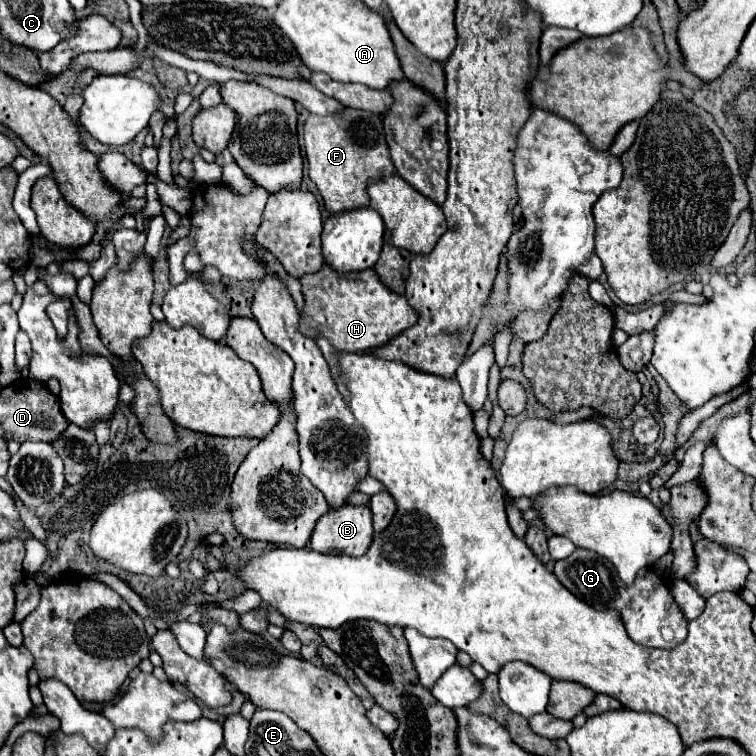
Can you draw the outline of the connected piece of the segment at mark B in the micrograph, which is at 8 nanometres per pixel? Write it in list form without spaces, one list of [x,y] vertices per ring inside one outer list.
[[[342,506],[336,512],[326,512],[310,536],[310,548],[316,552],[338,552],[346,556],[362,556],[372,542],[372,512],[368,506]]]

